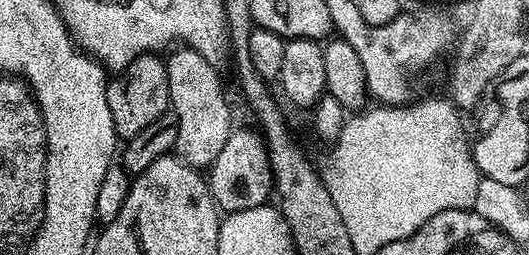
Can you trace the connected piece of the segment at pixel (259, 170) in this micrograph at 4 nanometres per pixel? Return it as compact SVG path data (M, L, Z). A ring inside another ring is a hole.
M234 129L226 142L221 143L212 166L207 170L209 190L217 202L218 211L232 212L259 208L270 201L274 193L273 173L269 163L269 150L256 129Z

